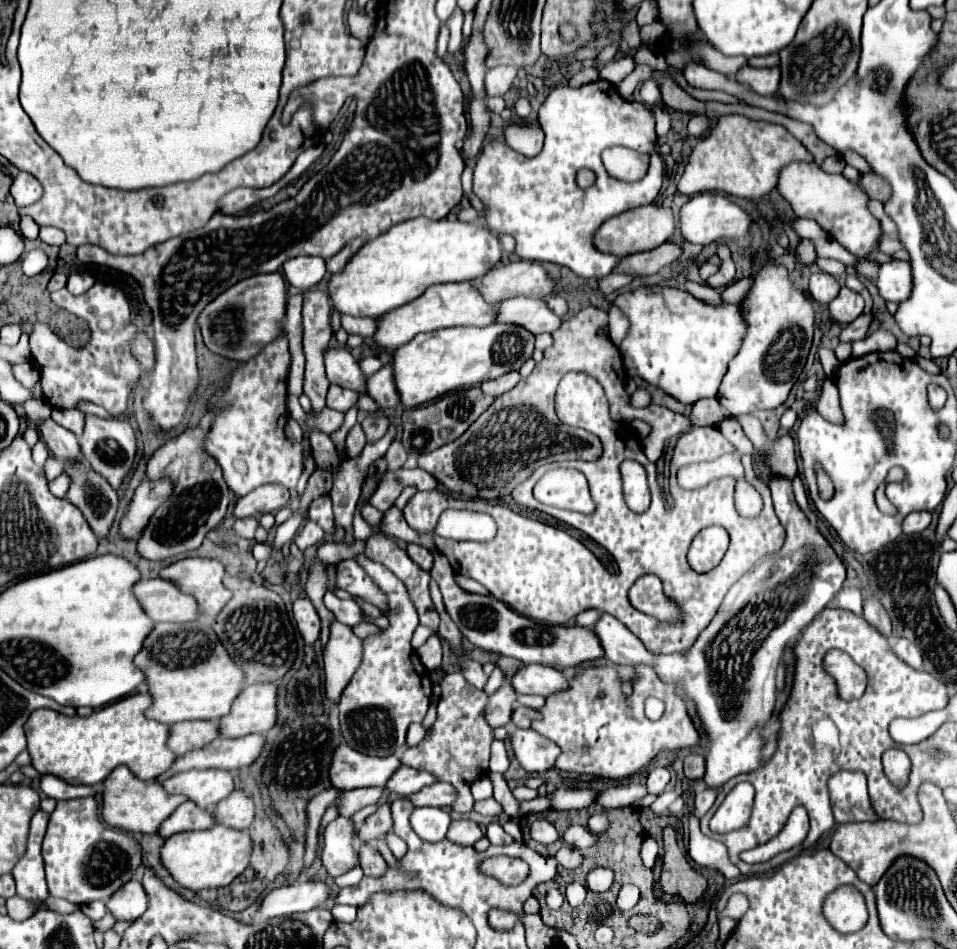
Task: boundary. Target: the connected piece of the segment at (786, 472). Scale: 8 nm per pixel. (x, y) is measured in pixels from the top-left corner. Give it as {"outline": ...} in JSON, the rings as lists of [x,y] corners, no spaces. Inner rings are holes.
{"outline":[[[752,415],[736,417],[746,433],[746,437],[754,445],[754,465],[758,479],[770,485],[770,479],[790,479],[794,481],[798,473],[796,453],[794,453],[794,439],[784,433],[778,439],[768,439],[760,421]]]}

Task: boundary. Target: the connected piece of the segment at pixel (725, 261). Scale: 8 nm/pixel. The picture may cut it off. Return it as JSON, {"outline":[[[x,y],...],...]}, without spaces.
{"outline":[[[718,245],[718,257],[720,257],[720,269],[706,279],[706,283],[712,289],[720,289],[720,287],[728,285],[734,279],[734,273],[736,273],[734,261],[730,257],[730,249],[726,245]]]}

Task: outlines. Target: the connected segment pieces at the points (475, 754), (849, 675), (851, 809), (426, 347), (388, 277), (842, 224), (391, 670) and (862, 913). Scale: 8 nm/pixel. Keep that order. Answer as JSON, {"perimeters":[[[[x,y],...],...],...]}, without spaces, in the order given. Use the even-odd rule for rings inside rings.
{"perimeters":[[[[460,671],[448,673],[440,681],[440,687],[442,687],[442,695],[438,701],[436,723],[428,729],[426,737],[416,747],[408,747],[404,751],[402,763],[408,767],[428,771],[436,775],[440,781],[452,783],[458,789],[458,799],[452,805],[452,809],[458,813],[470,813],[474,803],[470,795],[470,785],[476,777],[488,771],[490,745],[494,741],[494,729],[486,723],[484,717],[488,695],[476,687],[470,687],[470,683],[466,683]]],[[[830,651],[830,653],[826,653],[824,667],[836,679],[838,693],[842,699],[850,701],[850,699],[856,699],[864,693],[866,671],[862,671],[862,667],[858,667],[850,659],[850,655],[846,655],[842,651]]],[[[838,771],[828,779],[830,803],[836,823],[880,821],[868,799],[866,775],[862,771]]],[[[496,323],[490,327],[448,327],[430,333],[416,335],[410,343],[398,347],[394,351],[394,381],[398,393],[402,395],[404,407],[418,407],[432,399],[438,399],[448,391],[469,388],[472,385],[482,385],[484,381],[498,379],[510,371],[518,371],[534,353],[534,333],[526,331],[524,327],[514,327],[506,323]]],[[[410,219],[406,223],[394,225],[390,231],[378,235],[374,241],[362,245],[362,249],[348,261],[342,273],[330,277],[330,297],[332,305],[342,315],[360,315],[380,319],[382,315],[412,303],[418,299],[430,285],[436,283],[452,283],[452,281],[472,281],[486,271],[490,271],[502,257],[502,245],[494,231],[490,231],[482,223],[466,223],[466,221],[432,221],[432,219]]],[[[790,163],[780,171],[778,191],[784,199],[788,199],[788,203],[792,205],[792,209],[798,217],[814,219],[844,249],[848,249],[852,255],[862,259],[856,265],[858,275],[862,275],[870,281],[876,279],[878,265],[872,261],[866,261],[864,255],[876,247],[882,231],[880,231],[878,219],[874,219],[866,207],[868,195],[862,189],[858,189],[854,183],[850,183],[842,175],[830,175],[830,173],[822,171],[814,163]]],[[[356,555],[356,561],[364,571],[374,577],[380,589],[390,599],[390,627],[382,635],[364,639],[364,659],[360,669],[354,673],[354,679],[342,693],[338,703],[340,707],[340,729],[344,741],[364,755],[386,757],[394,755],[406,745],[406,731],[410,723],[420,723],[428,711],[432,695],[432,679],[428,669],[422,665],[420,657],[410,645],[412,633],[418,627],[418,611],[406,595],[406,585],[386,567]]],[[[840,887],[832,895],[828,895],[824,903],[824,915],[840,933],[854,933],[868,921],[864,897],[854,887]]]]}

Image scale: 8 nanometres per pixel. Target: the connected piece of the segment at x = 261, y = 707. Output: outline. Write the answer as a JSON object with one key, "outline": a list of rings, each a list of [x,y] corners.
{"outline":[[[256,683],[242,689],[232,711],[220,719],[224,737],[242,737],[250,733],[266,733],[278,719],[278,685]]]}

